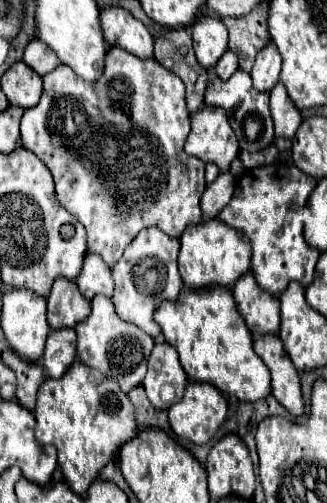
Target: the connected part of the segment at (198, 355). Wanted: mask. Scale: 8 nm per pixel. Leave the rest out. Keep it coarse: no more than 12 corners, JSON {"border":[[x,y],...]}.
{"border":[[183,287],[155,323],[193,381],[241,401],[269,369],[229,289]]}

